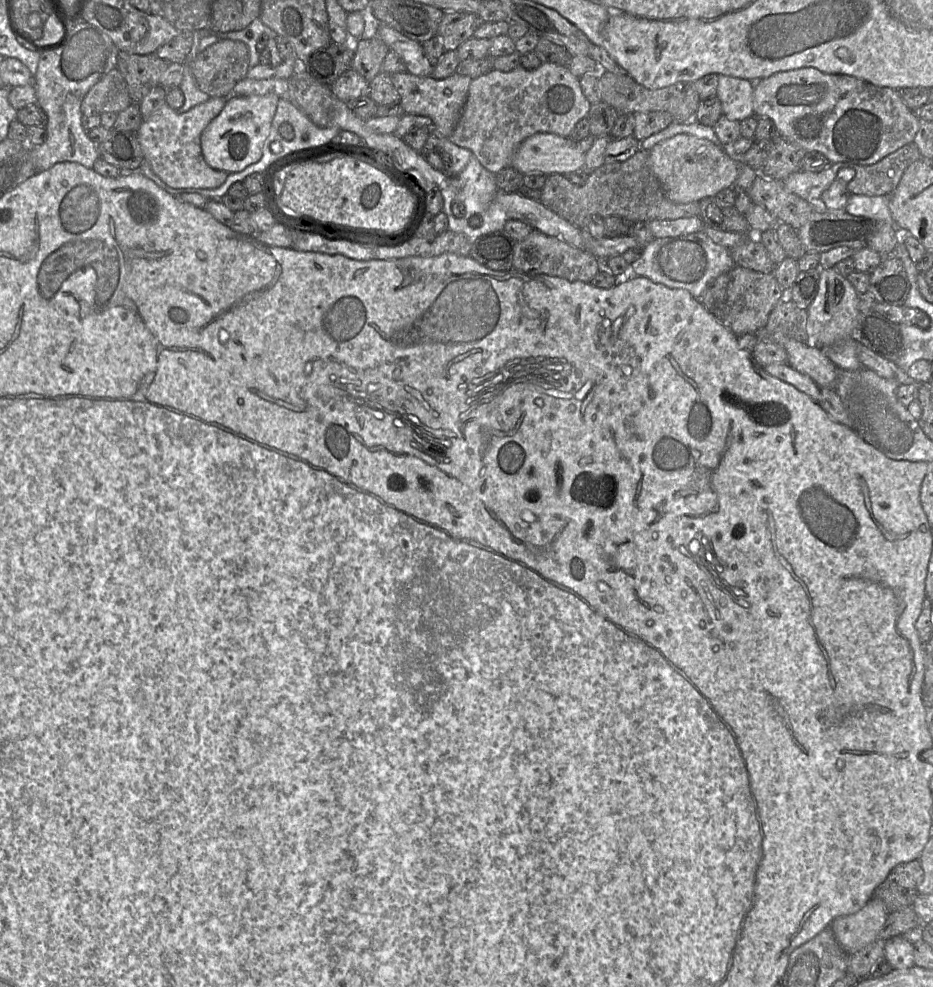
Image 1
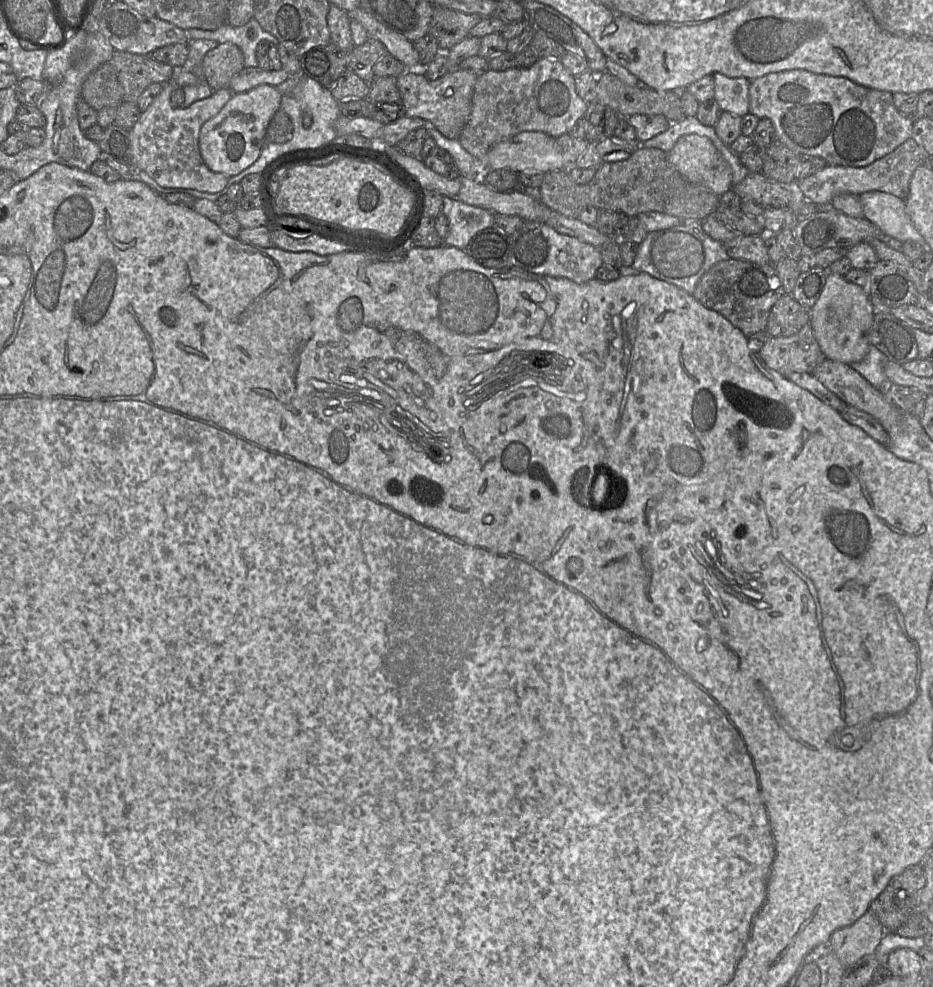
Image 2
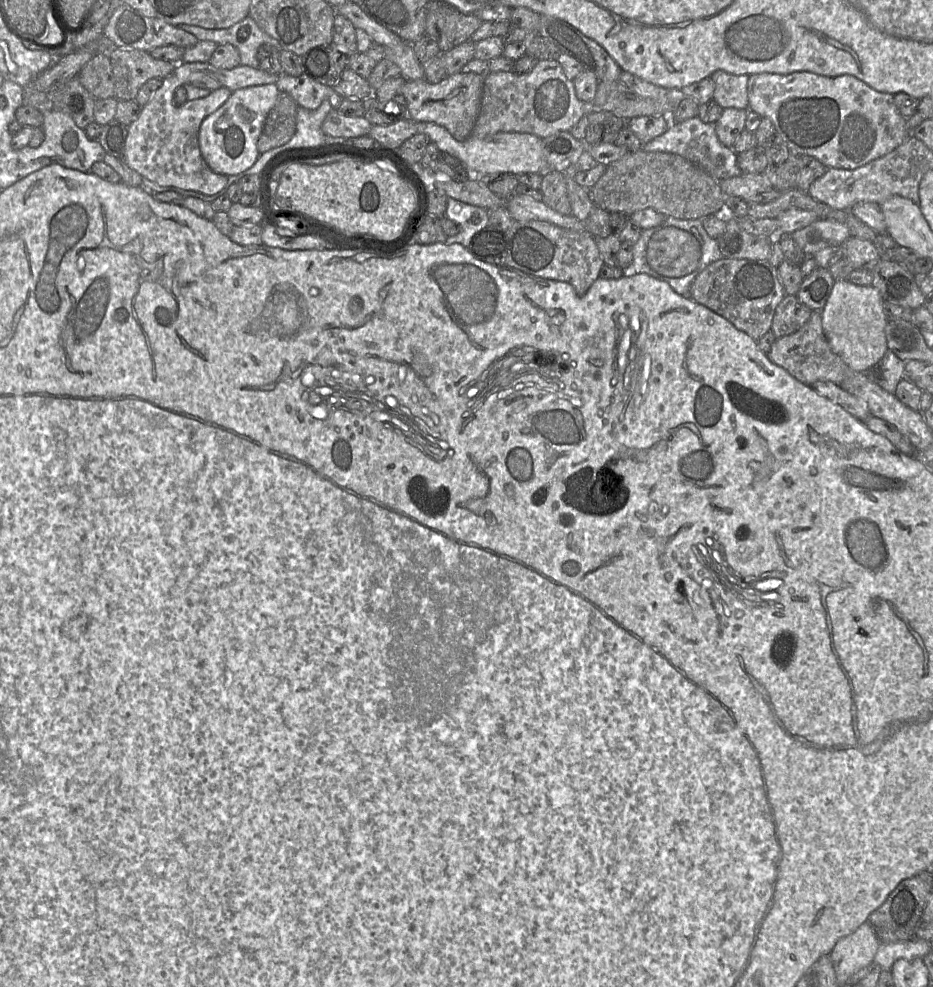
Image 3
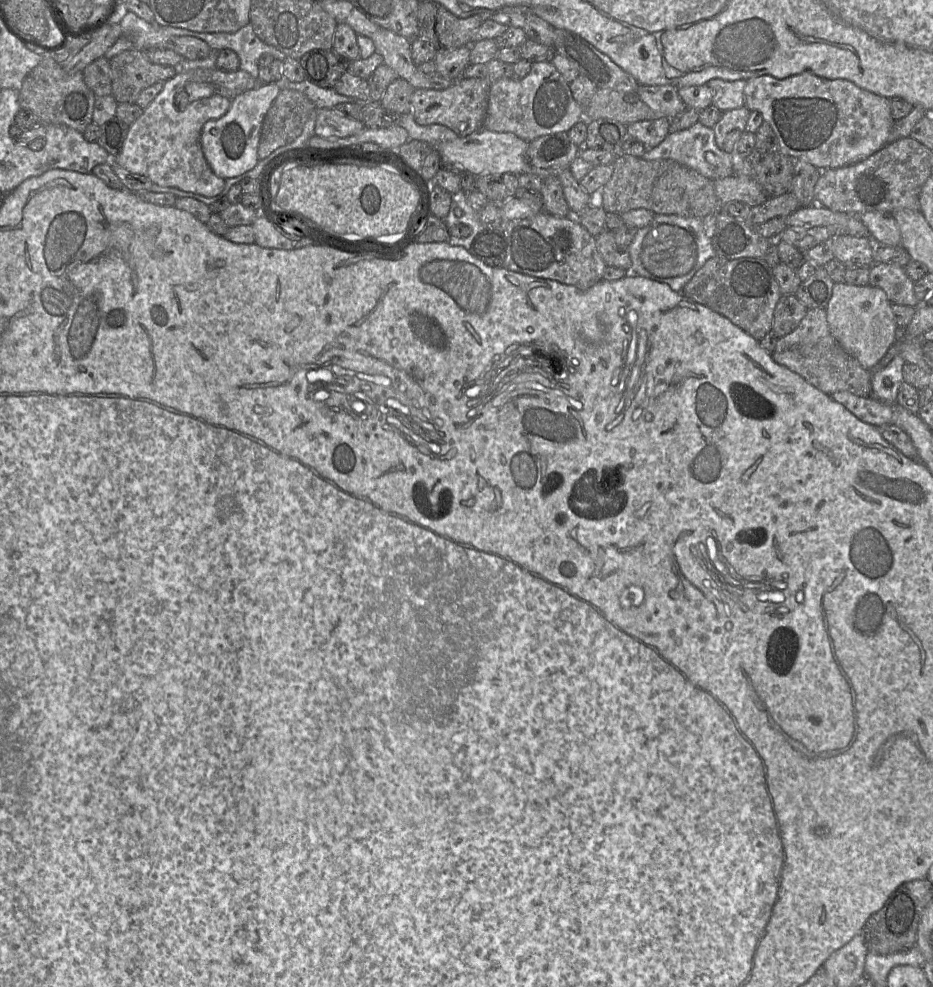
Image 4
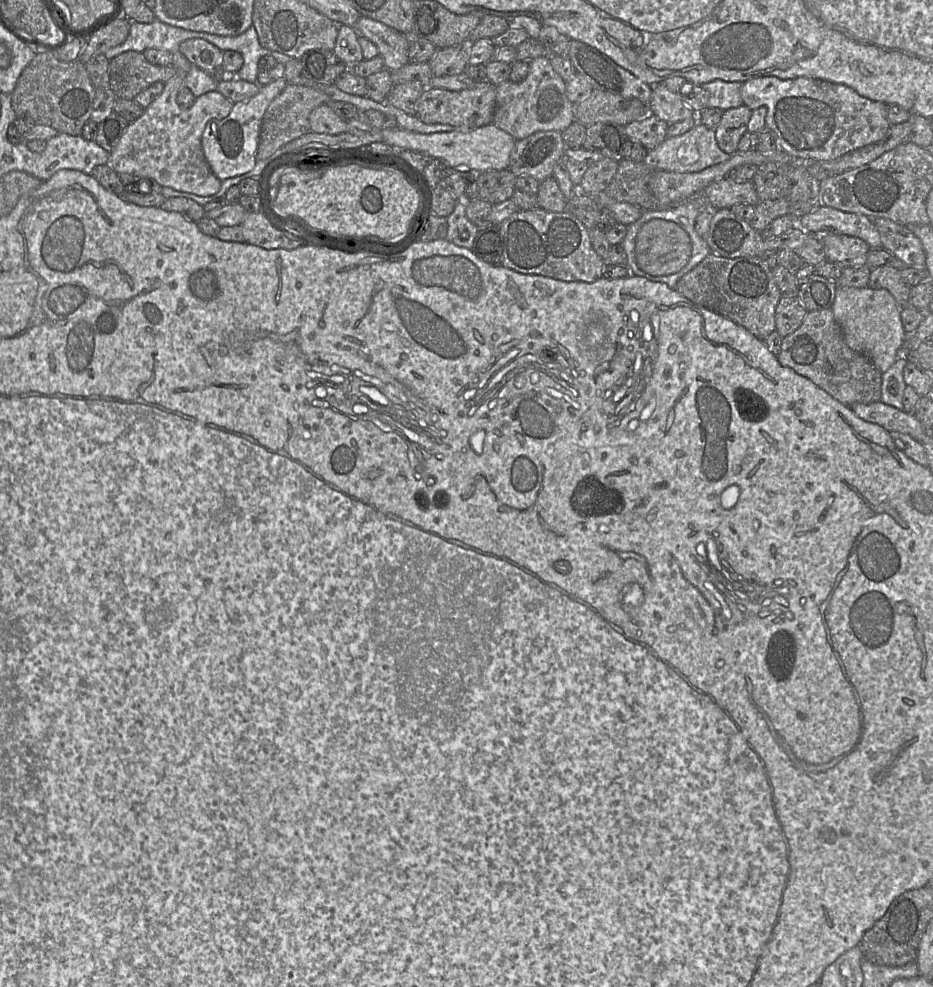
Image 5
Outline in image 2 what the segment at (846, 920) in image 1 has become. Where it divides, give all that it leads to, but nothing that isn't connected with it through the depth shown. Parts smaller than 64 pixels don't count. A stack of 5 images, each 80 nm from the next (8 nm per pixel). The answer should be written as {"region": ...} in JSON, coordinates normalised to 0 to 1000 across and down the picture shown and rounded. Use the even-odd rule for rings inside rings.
{"region":[[[930,922],[914,936],[894,943],[890,955],[898,972],[908,981],[924,970],[938,966],[949,946],[942,932]]]}

